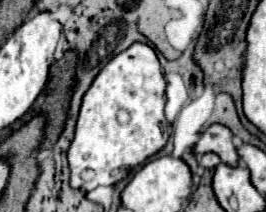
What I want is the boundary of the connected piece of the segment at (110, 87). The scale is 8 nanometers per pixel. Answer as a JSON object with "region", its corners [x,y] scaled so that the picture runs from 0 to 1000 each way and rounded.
{"region":[[[523,198],[440,255],[365,349],[312,453],[282,651],[252,717],[274,887],[342,906],[380,868],[440,868],[477,840],[470,811],[515,792],[620,689],[620,406],[583,236]]]}

